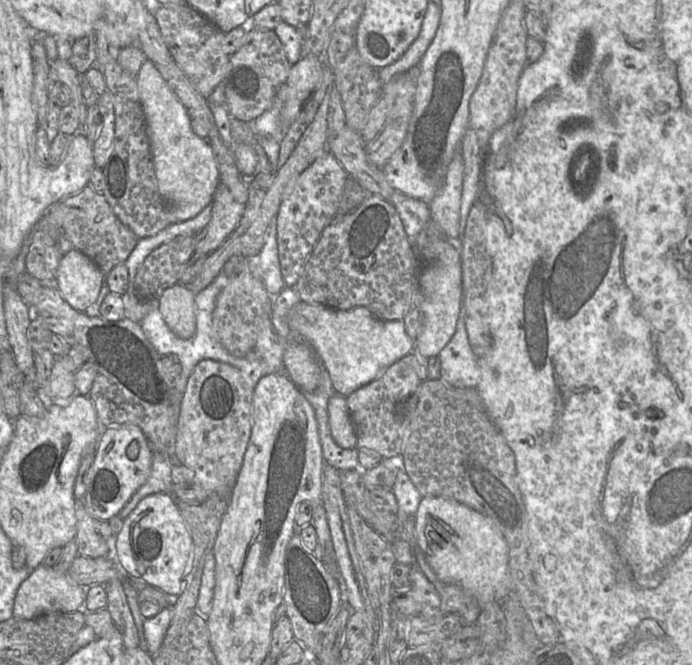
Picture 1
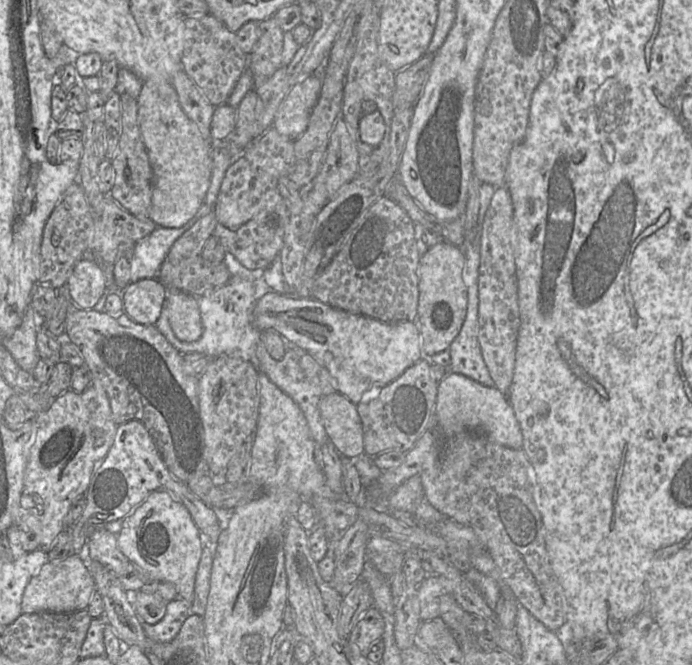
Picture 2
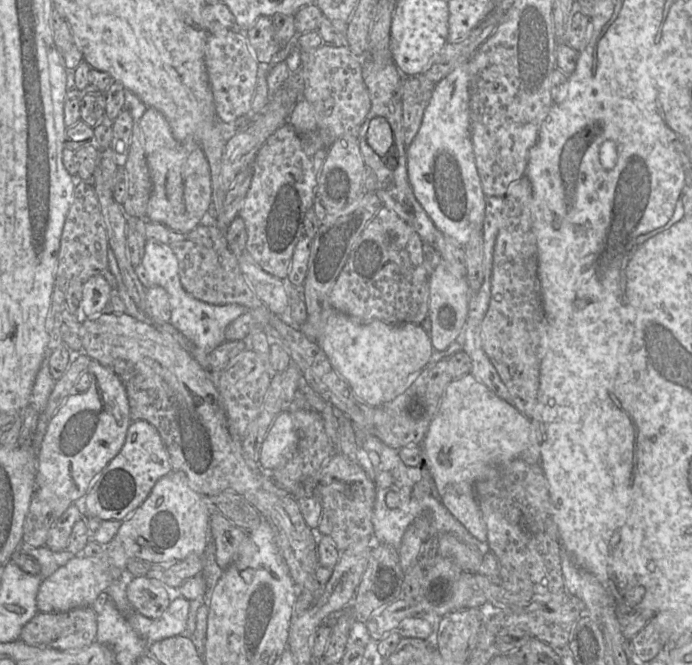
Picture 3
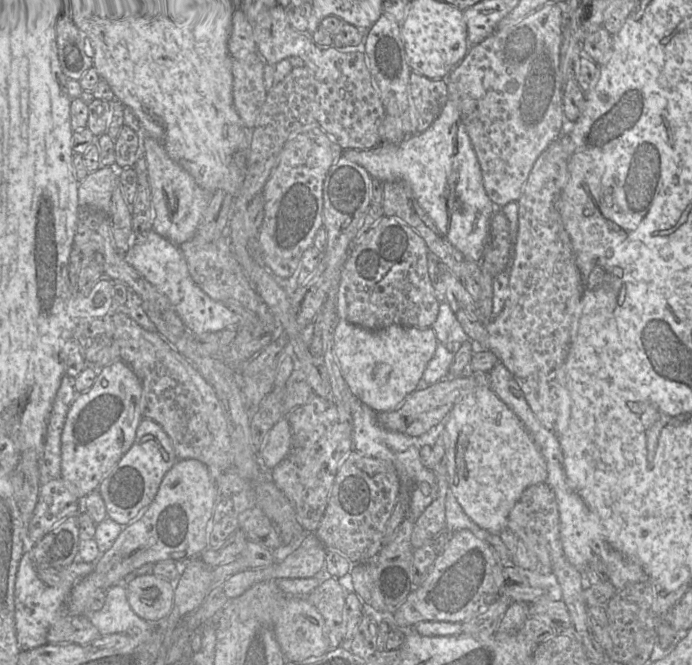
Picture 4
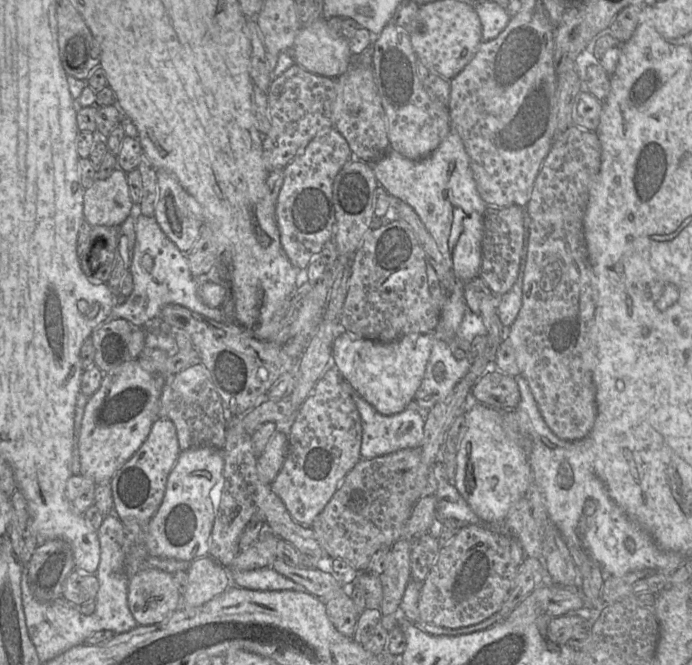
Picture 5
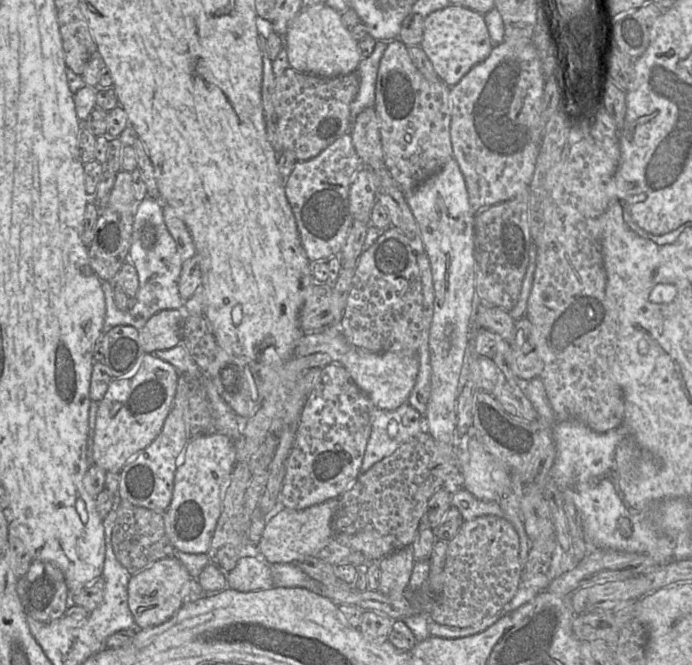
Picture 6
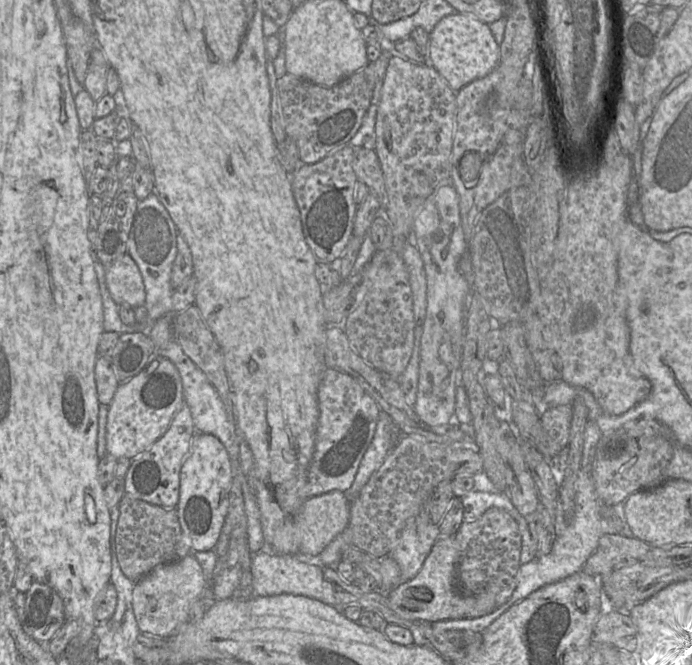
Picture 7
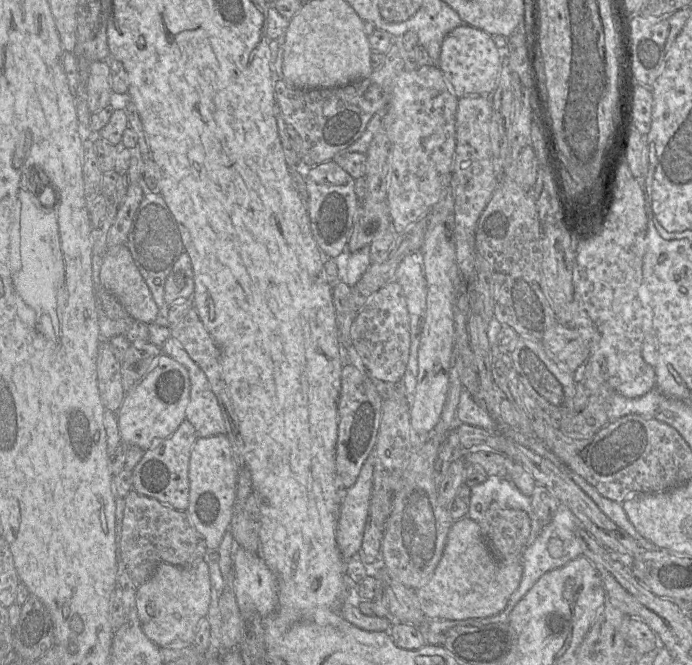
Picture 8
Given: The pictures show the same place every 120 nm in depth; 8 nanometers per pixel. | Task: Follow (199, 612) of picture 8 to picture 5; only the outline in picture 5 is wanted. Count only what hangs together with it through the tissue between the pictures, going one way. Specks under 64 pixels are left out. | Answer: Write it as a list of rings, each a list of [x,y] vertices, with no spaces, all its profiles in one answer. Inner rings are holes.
[[[148,568],[129,580],[128,606],[138,625],[164,621],[181,605],[180,594],[171,573]]]

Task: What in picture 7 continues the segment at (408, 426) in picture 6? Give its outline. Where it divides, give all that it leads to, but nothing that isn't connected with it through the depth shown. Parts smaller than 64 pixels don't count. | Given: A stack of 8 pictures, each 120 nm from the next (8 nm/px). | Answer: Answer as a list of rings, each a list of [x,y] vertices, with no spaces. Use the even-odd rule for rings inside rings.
[[[381,412],[376,430],[366,450],[351,487],[345,491],[346,497],[353,501],[371,476],[382,466],[387,457],[403,436],[398,425],[386,412]]]

